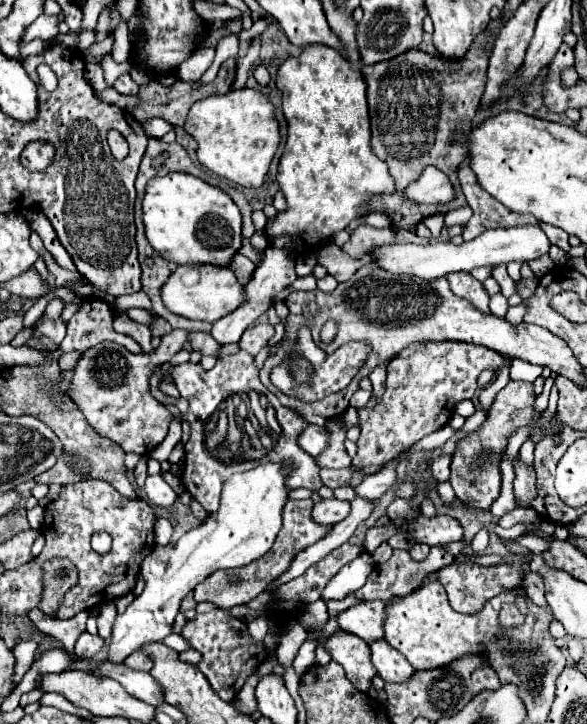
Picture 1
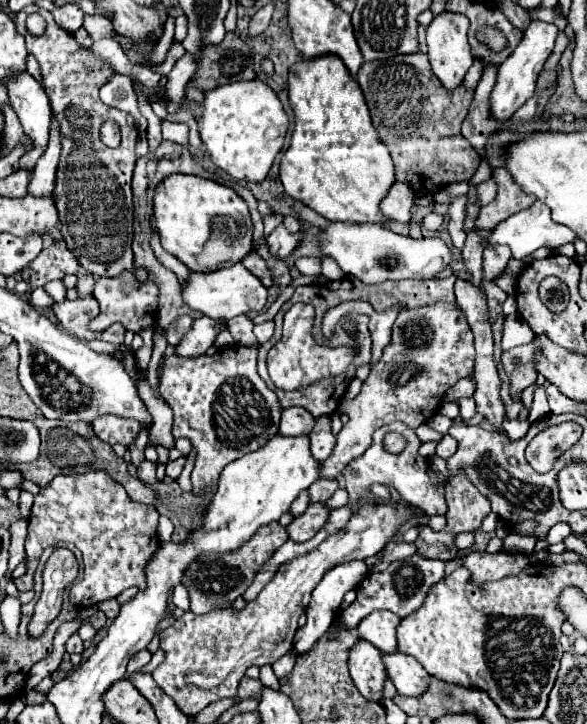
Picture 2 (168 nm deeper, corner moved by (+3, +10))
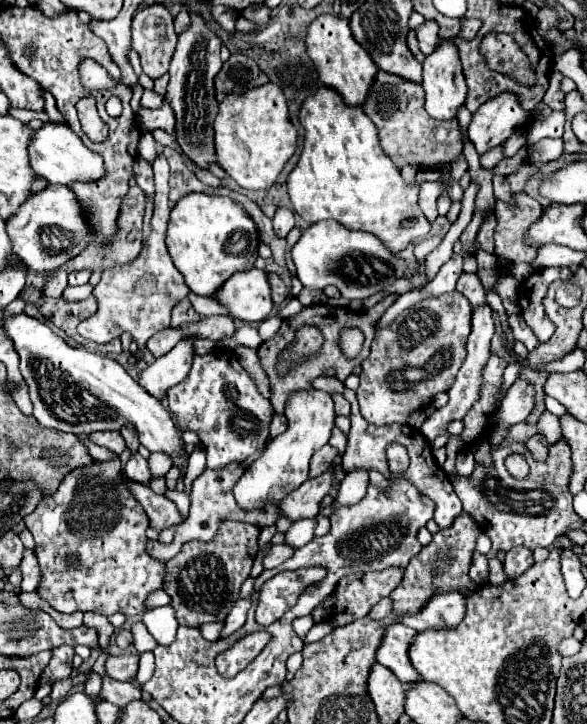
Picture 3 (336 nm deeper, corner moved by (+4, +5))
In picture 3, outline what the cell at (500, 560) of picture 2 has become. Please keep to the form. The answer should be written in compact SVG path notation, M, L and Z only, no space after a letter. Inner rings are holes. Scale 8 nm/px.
M514 548L510 552L506 552L506 560L504 560L504 572L508 578L518 578L520 574L524 574L530 566L534 564L532 558L532 550L530 548Z

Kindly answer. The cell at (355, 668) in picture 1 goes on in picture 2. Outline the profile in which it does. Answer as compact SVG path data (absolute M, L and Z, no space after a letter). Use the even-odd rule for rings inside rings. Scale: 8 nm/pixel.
M359 639L349 649L349 673L359 693L371 701L381 701L381 689L387 673L381 663L381 651L369 641Z

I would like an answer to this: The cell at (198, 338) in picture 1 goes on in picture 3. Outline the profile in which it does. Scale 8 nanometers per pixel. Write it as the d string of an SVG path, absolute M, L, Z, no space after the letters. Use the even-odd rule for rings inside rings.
M166 328L166 330L158 332L158 334L154 334L146 342L146 348L152 352L154 358L160 358L160 356L168 354L180 340L182 340L182 334L178 334L176 328Z

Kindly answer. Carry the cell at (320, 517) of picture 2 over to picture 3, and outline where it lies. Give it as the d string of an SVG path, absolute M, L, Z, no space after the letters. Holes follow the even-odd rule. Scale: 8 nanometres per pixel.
M278 544L278 546L274 546L274 548L268 550L268 554L266 554L264 560L262 560L262 566L264 566L264 570L278 568L278 566L280 566L284 560L288 560L292 554L294 554L294 550L292 550L288 544Z

